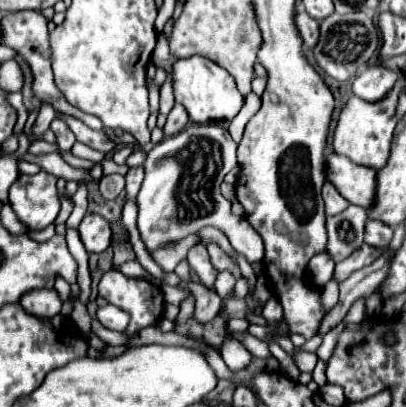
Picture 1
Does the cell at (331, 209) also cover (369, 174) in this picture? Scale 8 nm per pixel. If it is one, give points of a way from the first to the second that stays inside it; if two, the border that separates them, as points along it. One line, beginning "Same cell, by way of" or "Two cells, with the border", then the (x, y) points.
Two cells, with the border (325, 180), (332, 182), (336, 186), (338, 193), (340, 193), (342, 197), (345, 197), (351, 204)

